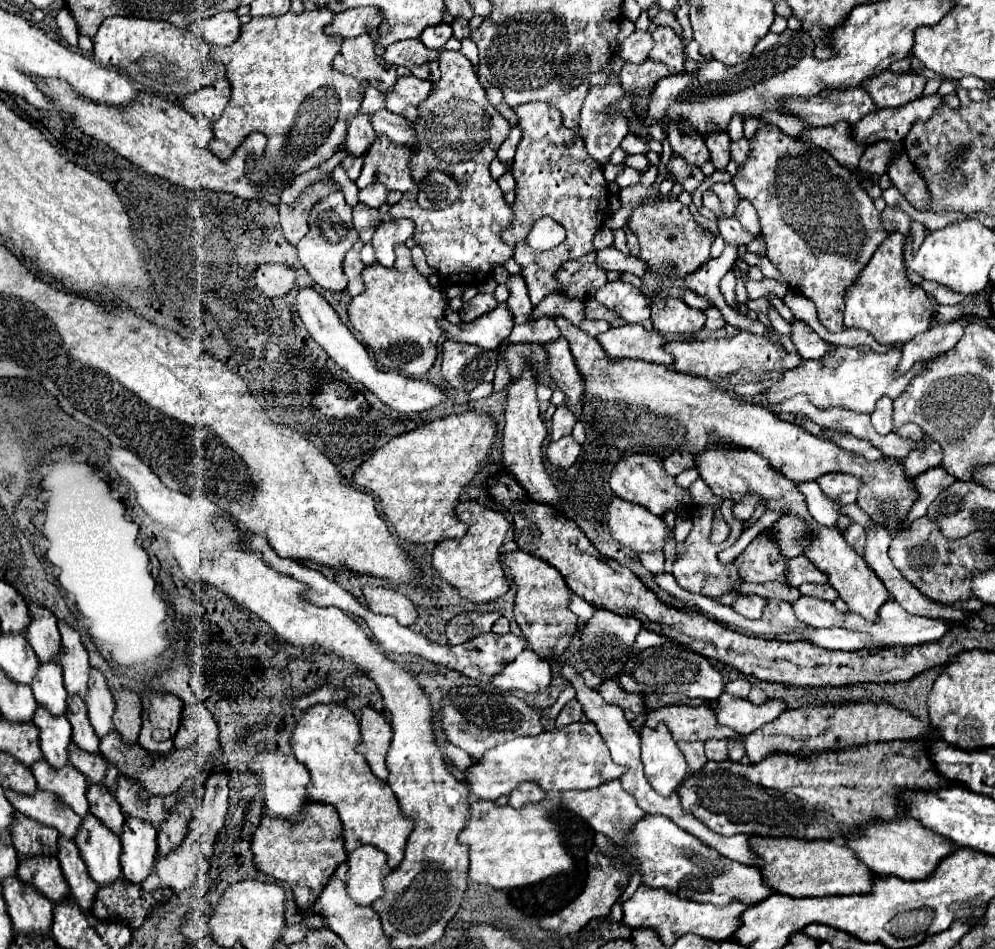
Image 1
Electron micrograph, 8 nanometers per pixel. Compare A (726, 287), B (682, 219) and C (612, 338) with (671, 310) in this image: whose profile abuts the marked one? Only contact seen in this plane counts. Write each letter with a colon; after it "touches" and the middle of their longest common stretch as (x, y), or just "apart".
A: apart
B: touches (665, 299)
C: touches (659, 332)

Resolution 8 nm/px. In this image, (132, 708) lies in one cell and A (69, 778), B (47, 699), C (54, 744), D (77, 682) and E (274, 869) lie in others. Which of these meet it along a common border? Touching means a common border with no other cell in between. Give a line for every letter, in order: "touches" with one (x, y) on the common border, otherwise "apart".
A: apart
B: apart
C: apart
D: apart
E: apart

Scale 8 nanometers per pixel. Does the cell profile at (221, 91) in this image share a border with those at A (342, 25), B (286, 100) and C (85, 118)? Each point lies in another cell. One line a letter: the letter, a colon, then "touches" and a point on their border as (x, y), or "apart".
A: apart
B: touches (228, 101)
C: touches (195, 115)

